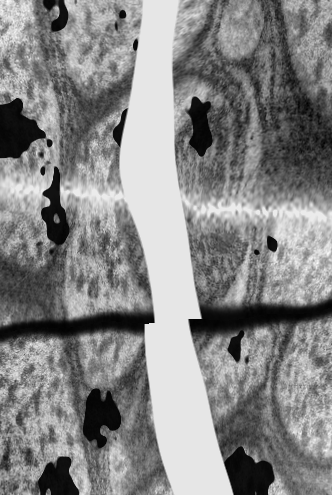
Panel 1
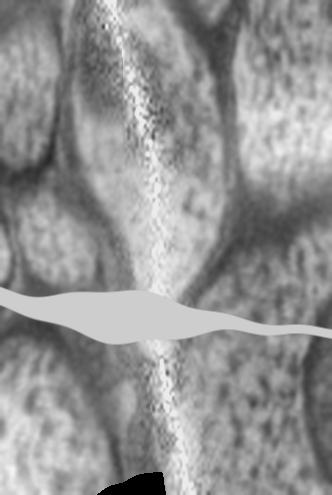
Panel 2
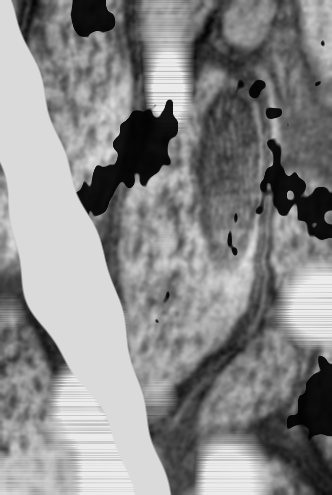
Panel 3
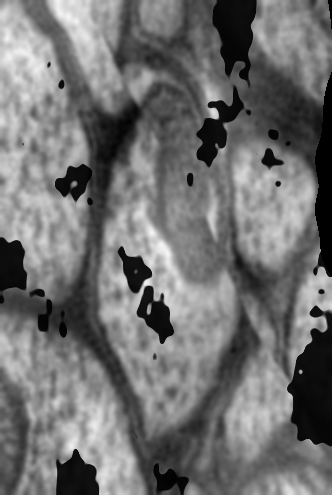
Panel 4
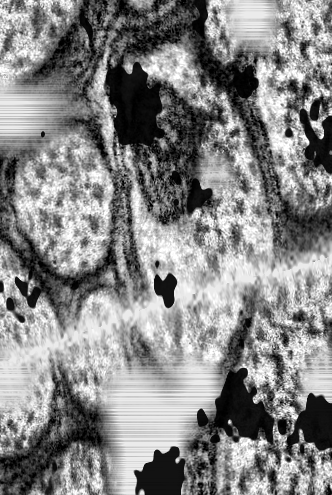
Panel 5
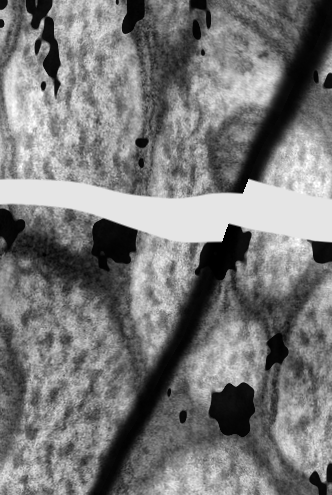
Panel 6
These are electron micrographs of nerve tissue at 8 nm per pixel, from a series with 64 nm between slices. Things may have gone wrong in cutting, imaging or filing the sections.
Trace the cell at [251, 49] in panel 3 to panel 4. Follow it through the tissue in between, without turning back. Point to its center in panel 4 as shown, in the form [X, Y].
[161, 13]

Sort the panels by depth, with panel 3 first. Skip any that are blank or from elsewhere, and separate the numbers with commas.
3, 1, 4, 2, 5, 6

